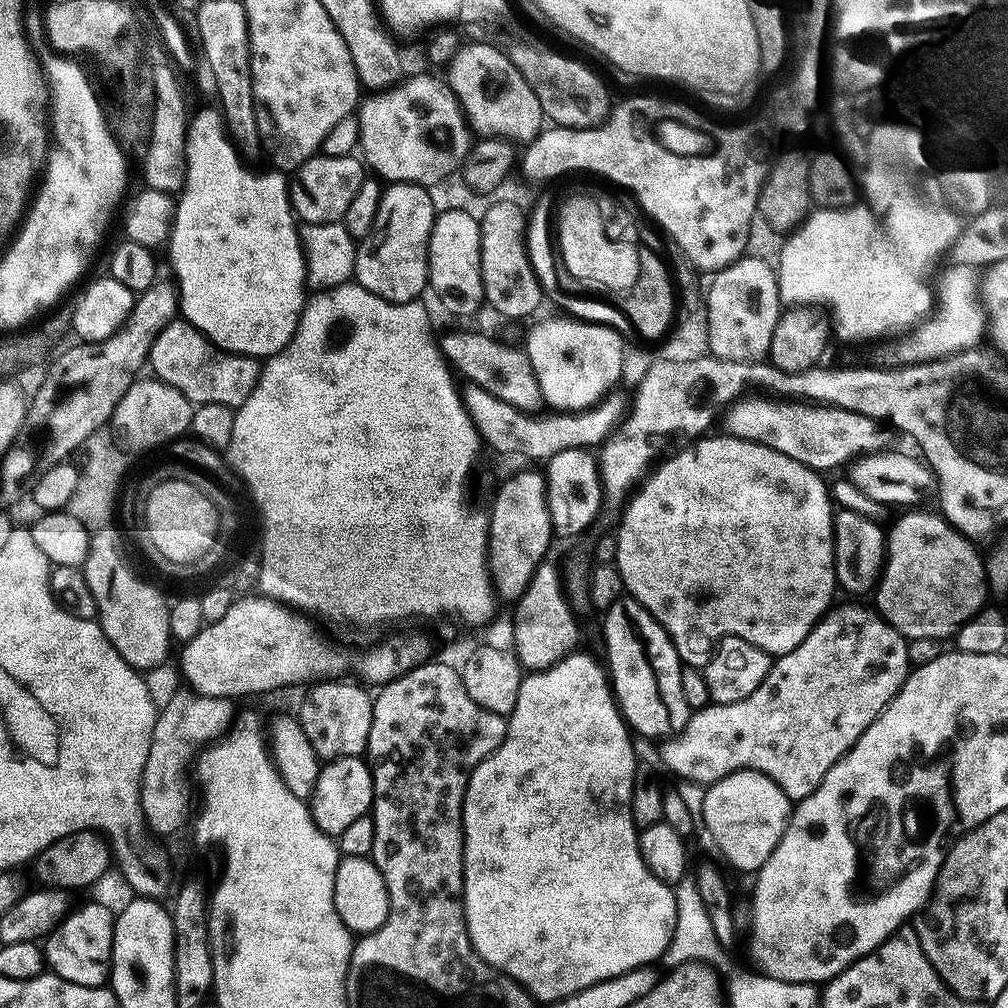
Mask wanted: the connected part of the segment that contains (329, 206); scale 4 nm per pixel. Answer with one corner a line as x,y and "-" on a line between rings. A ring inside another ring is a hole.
317,154
295,169
294,176
296,181
293,179
290,184
293,213
305,224
334,223
343,221
354,194
364,185
366,168
355,155
330,158

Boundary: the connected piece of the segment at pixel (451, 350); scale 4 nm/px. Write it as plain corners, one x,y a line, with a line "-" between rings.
450,332
439,337
438,343
443,359
455,371
457,368
465,376
465,381
482,386
482,390
494,394
494,398
514,406
520,412
536,414
545,407
544,395
538,386
538,374
534,374
534,366
530,366
527,351
518,352
498,344
480,332

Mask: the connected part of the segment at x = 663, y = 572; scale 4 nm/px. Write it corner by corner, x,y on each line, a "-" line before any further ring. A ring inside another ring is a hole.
727,434
712,435
705,435
684,446
688,448
682,449
677,456
670,457
652,477
649,475
639,485
635,495
627,501
619,517
621,518
620,532
615,533
616,563
614,566
622,574
627,595
639,602
666,629
677,652
687,653
688,635
693,632
696,636
709,636
712,642
719,641
721,636
737,636
758,646
773,658
784,656
790,650
794,650
794,646
801,644
806,634
810,634
810,630
819,622
820,617
833,607
832,595
838,592
834,511
832,512
834,500
830,495
830,484
827,479
824,481
820,477
823,475
817,469
808,468
802,462
794,462
794,458
770,446
762,446
758,442
750,442

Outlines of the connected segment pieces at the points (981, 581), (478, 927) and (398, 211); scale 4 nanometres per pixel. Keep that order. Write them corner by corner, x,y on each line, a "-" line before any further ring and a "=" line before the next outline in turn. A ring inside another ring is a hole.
910,510
906,516
886,532
886,559
884,570
880,573
880,582
874,589
875,607
881,616
897,628
908,640
934,638
943,641
944,636
955,637
964,623
975,612
985,607
984,588
986,592
986,564
978,553
972,549
973,541
963,531
952,529
953,525
943,515
924,510
=
528,708
528,712
536,712
536,716
528,716
524,724
508,724
508,734
503,742
472,772
470,782
466,786
464,795
464,921
468,927
468,937
472,948
479,954
491,968
497,968
511,980
520,983
533,998
533,1001
551,1002
561,1000
570,994
578,994
578,990
586,990
586,986
594,986
606,978
614,978
618,974
626,974
635,968
652,966
663,957
664,951
668,949
668,943
672,941
672,926
676,923
676,894
669,885
663,884
646,866
646,862
640,859
640,837
638,835
638,820
632,810
632,790
636,782
637,749
624,748
624,744
634,744
630,729
624,723
623,716
616,720
588,720
580,708
=
389,183
381,191
374,226
359,241
355,283
387,303
413,303
419,297
416,295
428,288
428,242
438,215
428,192
423,184

